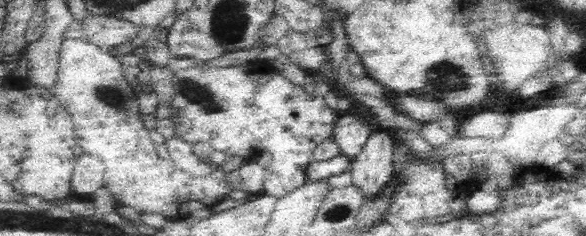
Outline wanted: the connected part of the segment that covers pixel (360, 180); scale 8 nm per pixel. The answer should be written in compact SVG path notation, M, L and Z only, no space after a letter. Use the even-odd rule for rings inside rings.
M378 123L377 131L371 135L367 140L363 150L352 159L351 174L353 176L353 186L358 188L364 202L369 202L373 198L379 198L387 184L391 183L393 179L393 151L394 151L394 138L388 128Z

